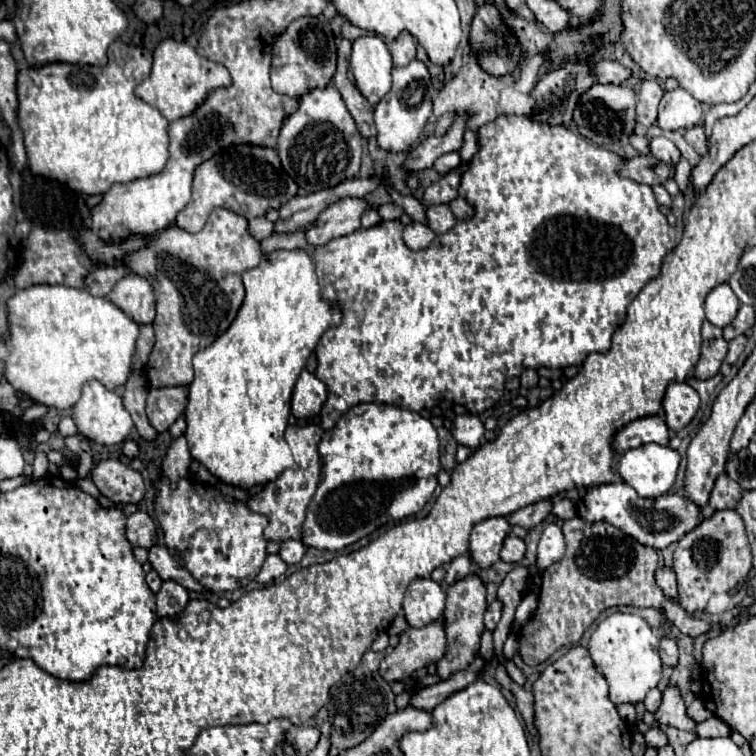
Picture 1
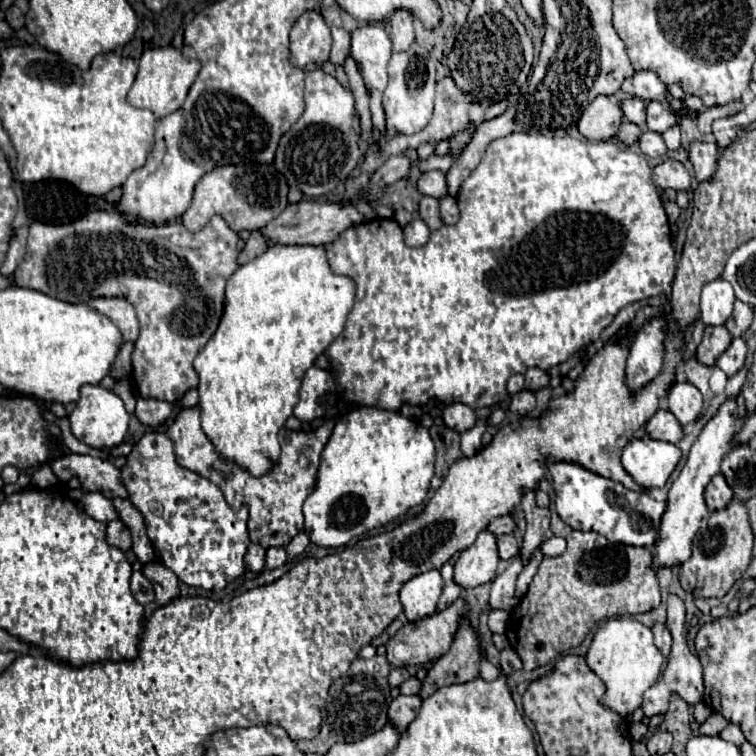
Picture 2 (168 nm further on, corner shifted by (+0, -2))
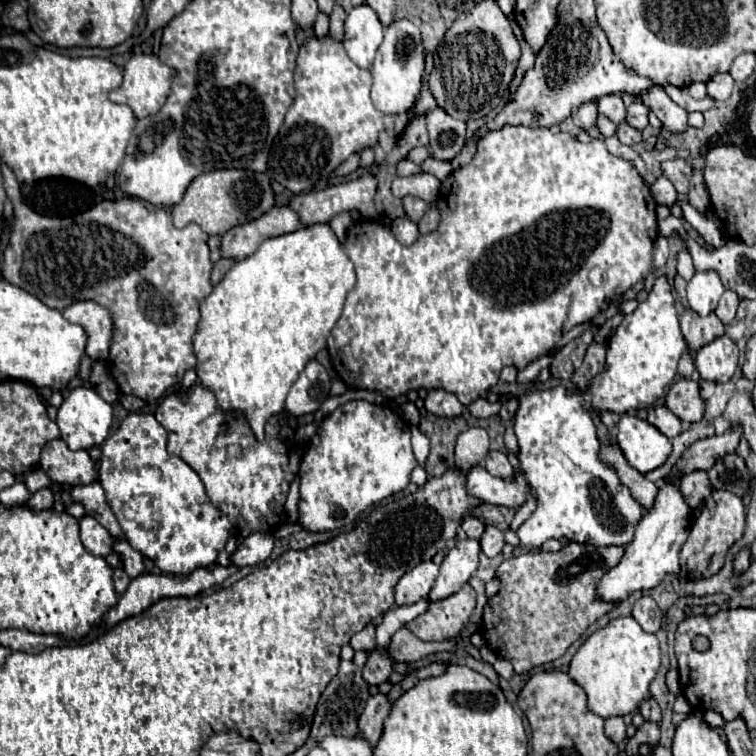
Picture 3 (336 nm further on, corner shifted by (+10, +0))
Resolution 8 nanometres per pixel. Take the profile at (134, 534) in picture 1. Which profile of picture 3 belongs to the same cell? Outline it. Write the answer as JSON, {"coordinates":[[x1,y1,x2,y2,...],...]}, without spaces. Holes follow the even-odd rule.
{"coordinates":[[89,515,81,517,79,531,81,531,81,543,91,555,105,557,113,551,113,537,101,523,97,523,97,519,93,519]]}

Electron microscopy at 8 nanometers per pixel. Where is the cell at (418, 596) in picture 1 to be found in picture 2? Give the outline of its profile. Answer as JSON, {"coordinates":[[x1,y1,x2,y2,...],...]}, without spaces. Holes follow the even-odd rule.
{"coordinates":[[437,569,409,579,401,587,401,603,407,621,421,621,437,611,437,601,443,591,443,579]]}

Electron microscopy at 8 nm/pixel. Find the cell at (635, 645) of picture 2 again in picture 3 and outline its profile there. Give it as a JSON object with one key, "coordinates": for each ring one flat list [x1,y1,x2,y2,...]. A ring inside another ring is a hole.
{"coordinates":[[629,615,609,621,605,627,587,637,571,661,569,677,587,693,589,709,607,719,635,711,641,701,649,697,649,685,659,665,661,653,657,637,643,631,641,625]]}

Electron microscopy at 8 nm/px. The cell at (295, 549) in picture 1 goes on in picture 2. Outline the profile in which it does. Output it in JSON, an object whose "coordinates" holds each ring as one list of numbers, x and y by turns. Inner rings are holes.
{"coordinates":[[283,547,267,549,267,569,277,569,287,561,287,551]]}

